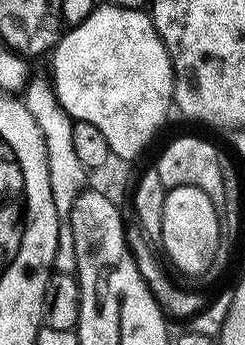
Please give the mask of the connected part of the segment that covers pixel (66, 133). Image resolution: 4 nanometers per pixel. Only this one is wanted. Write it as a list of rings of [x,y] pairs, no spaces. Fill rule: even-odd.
[[[32,75],[25,89],[25,103],[29,114],[33,114],[33,122],[41,130],[45,138],[45,150],[51,148],[49,161],[49,186],[53,190],[53,202],[57,206],[57,214],[61,218],[70,217],[71,206],[79,193],[84,189],[83,176],[85,169],[73,147],[73,121],[69,113],[63,109],[55,93],[54,83],[46,75]]]

